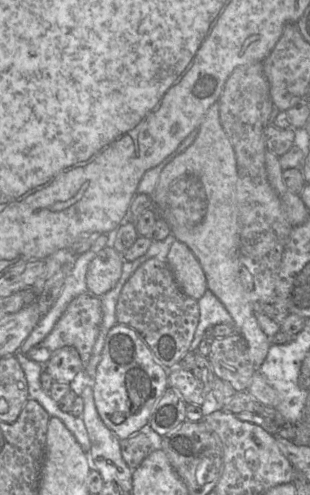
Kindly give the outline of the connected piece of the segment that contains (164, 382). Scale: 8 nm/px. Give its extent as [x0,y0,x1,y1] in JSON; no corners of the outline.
[92,322,168,440]

